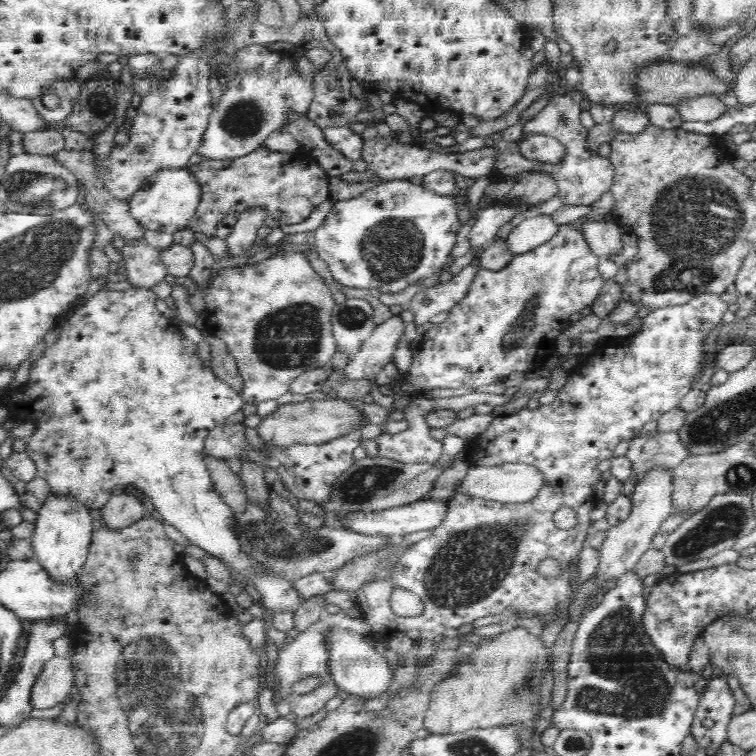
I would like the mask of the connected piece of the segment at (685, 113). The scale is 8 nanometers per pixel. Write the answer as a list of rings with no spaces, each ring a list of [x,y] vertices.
[[[718,96],[699,97],[678,104],[682,120],[692,122],[714,122],[730,110],[730,106]]]

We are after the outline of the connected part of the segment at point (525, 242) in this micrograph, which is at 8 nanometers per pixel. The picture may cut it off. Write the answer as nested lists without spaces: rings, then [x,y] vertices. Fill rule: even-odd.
[[[538,213],[518,223],[506,236],[504,243],[513,257],[518,256],[552,238],[556,227],[549,213]]]

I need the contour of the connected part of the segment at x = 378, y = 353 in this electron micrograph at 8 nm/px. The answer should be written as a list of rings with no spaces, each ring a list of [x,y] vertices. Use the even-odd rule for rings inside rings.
[[[393,314],[377,325],[360,350],[350,356],[350,361],[344,368],[347,376],[352,379],[374,379],[382,367],[392,360],[404,328],[406,322],[400,314]]]

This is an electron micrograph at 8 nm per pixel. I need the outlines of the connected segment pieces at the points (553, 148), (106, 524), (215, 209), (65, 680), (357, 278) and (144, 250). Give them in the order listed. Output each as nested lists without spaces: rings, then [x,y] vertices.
[[[526,133],[518,139],[518,154],[524,160],[539,164],[559,164],[568,154],[568,147],[544,133]]]
[[[126,494],[112,496],[97,510],[102,526],[110,532],[120,532],[146,516],[137,498]]]
[[[261,146],[242,156],[235,156],[231,159],[203,158],[200,163],[188,164],[187,167],[196,173],[201,186],[200,202],[195,213],[187,222],[187,227],[192,232],[204,233],[208,237],[215,234],[216,225],[224,216],[231,214],[237,217],[241,212],[246,212],[252,208],[265,210],[280,227],[302,224],[304,220],[310,218],[312,210],[326,197],[330,196],[328,190],[329,176],[308,153],[282,154],[281,152],[272,152]]]
[[[48,657],[32,688],[32,705],[36,709],[49,709],[58,703],[67,702],[75,681],[75,669],[70,657]]]
[[[406,178],[384,180],[358,197],[335,201],[330,214],[315,230],[313,247],[340,283],[348,287],[376,289],[380,293],[399,292],[409,284],[436,274],[446,263],[460,229],[456,208],[456,196],[428,192]]]
[[[143,237],[125,240],[119,251],[125,262],[130,284],[152,288],[154,284],[164,280],[167,270],[160,262],[159,248],[152,246]]]

